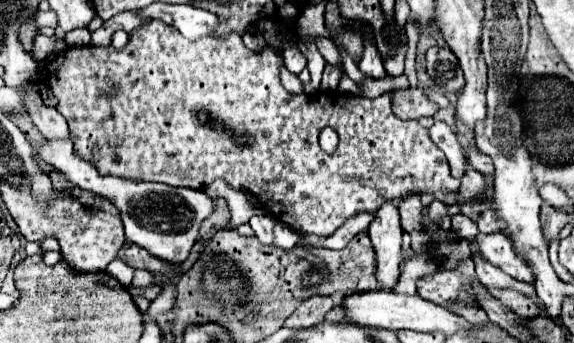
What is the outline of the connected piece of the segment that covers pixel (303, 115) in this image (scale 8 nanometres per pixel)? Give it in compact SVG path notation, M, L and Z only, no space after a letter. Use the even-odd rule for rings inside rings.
M152 21L144 31L136 31L136 35L130 35L130 41L124 49L114 49L114 47L70 47L68 55L60 53L48 63L48 71L52 73L52 95L58 99L56 109L62 113L62 117L68 121L70 127L70 139L74 141L76 155L80 155L84 161L94 163L96 171L100 175L114 175L122 179L134 179L134 181L156 181L156 183L166 183L166 185L180 185L180 187L192 187L192 189L202 189L208 185L212 179L222 177L226 179L228 185L234 189L248 189L252 191L258 199L260 205L268 213L276 213L276 219L284 225L288 225L292 231L298 233L314 233L328 237L332 235L338 227L342 227L350 217L358 213L374 213L380 203L392 199L398 201L400 197L406 197L412 191L422 193L422 203L432 203L434 199L440 199L442 203L456 203L456 189L460 185L458 179L452 179L448 163L444 153L432 143L428 137L428 131L420 127L416 121L402 121L400 117L394 115L392 111L392 93L384 93L376 99L362 99L362 97L346 97L338 91L334 93L322 93L320 95L292 95L288 93L282 83L280 83L280 69L284 67L284 59L280 51L274 51L272 47L264 47L260 51L250 51L244 47L242 39L238 33L230 33L226 37L208 37L208 39L198 39L198 41L188 41L176 31L172 25L164 21ZM324 127L336 129L340 137L340 145L334 155L322 153L318 145L318 133Z

